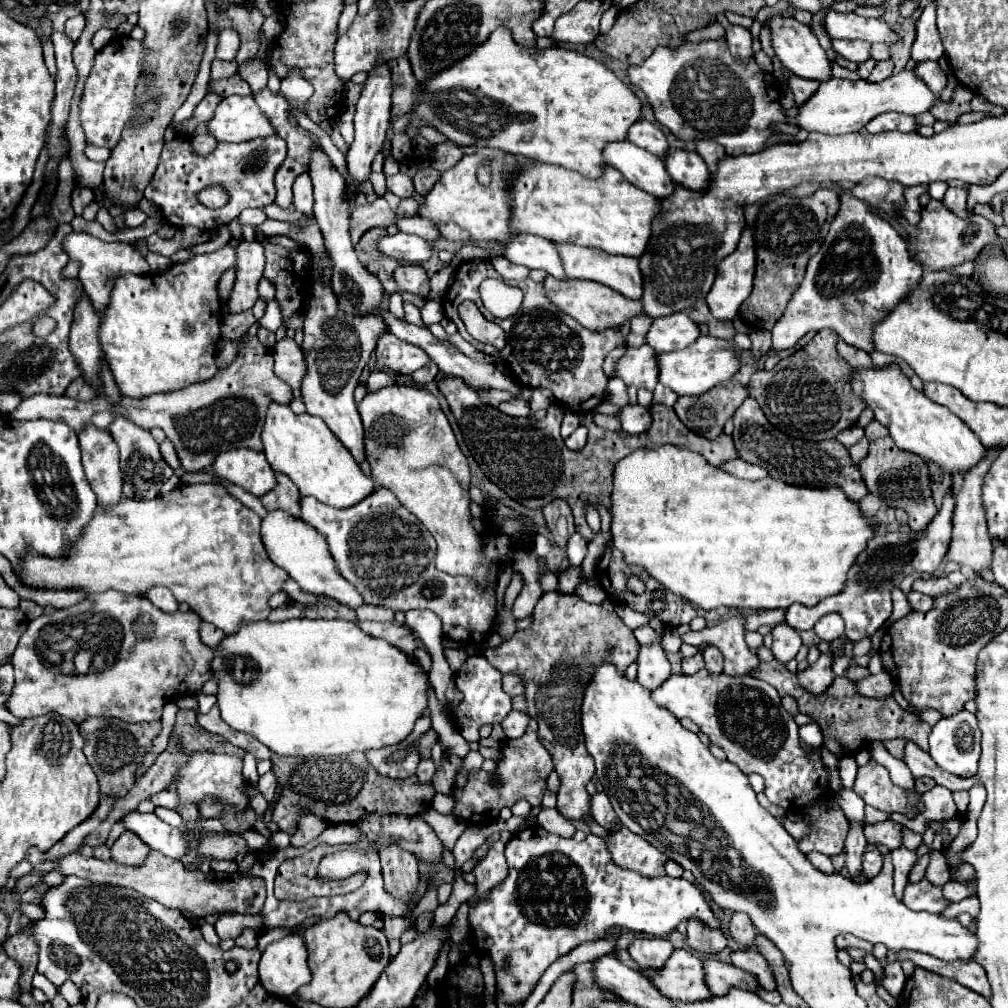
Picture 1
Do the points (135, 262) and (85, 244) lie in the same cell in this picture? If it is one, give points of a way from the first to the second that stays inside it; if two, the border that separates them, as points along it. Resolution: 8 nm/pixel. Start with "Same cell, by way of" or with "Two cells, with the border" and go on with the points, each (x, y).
Same cell, by way of (125, 262)

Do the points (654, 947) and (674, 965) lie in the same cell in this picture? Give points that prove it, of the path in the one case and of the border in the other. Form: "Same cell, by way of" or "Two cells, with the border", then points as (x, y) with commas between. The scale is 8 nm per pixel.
Two cells, with the border (640, 967), (652, 969), (660, 968), (661, 966), (663, 966), (664, 961), (667, 960), (667, 958), (671, 955), (671, 952), (673, 952), (674, 949)

